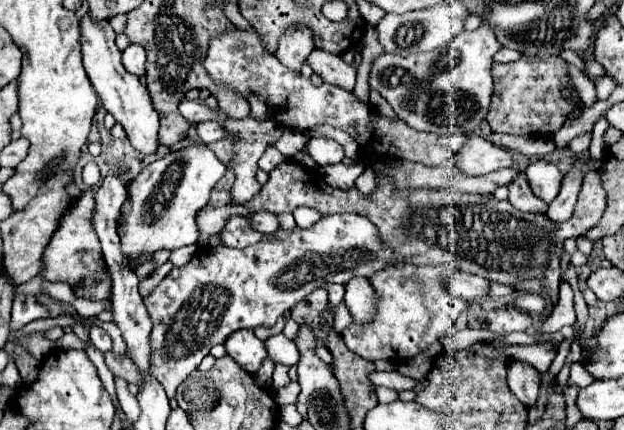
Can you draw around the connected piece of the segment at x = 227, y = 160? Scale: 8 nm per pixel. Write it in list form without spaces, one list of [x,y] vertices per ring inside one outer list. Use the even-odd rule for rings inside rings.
[[[243,118],[243,120],[229,120],[225,122],[225,128],[229,132],[235,132],[241,136],[241,142],[237,142],[237,148],[231,146],[229,140],[217,140],[213,144],[209,144],[209,148],[213,152],[217,152],[217,156],[221,158],[221,162],[235,174],[235,184],[233,184],[233,198],[235,202],[247,202],[249,198],[253,198],[253,194],[257,194],[261,190],[261,186],[255,180],[255,172],[257,172],[257,160],[261,158],[261,154],[265,152],[265,148],[273,142],[277,142],[283,134],[283,126],[279,126],[277,120],[267,120],[267,122],[257,122],[253,118]]]

